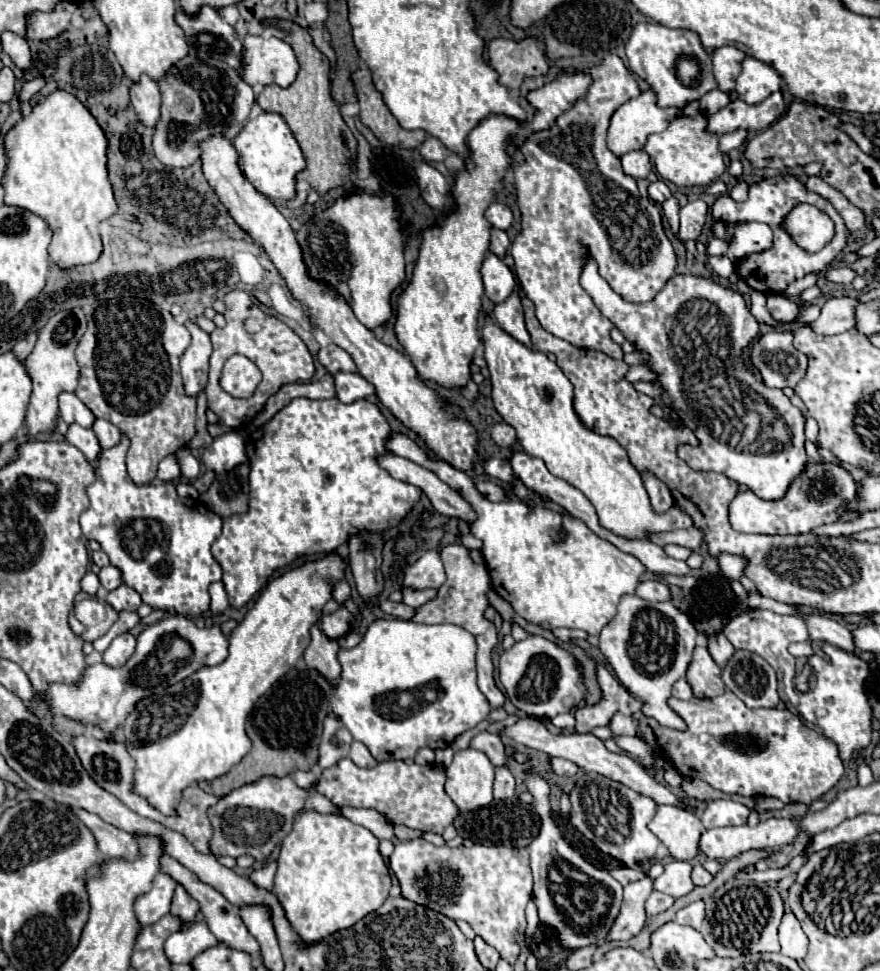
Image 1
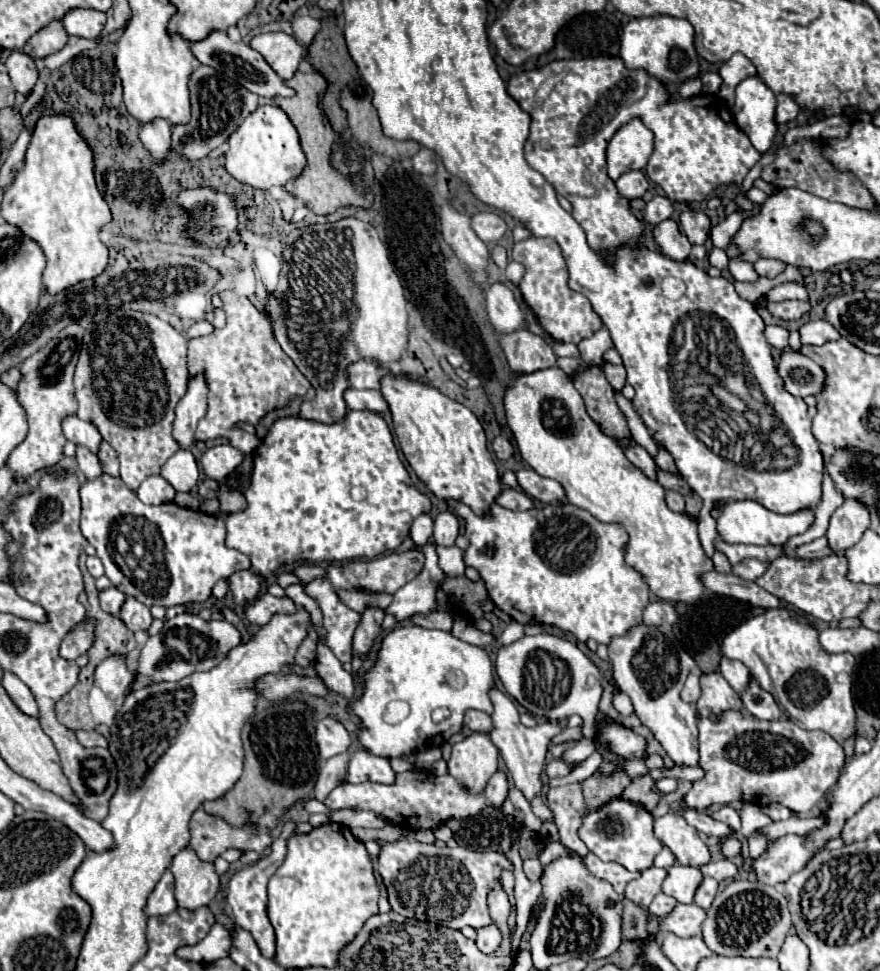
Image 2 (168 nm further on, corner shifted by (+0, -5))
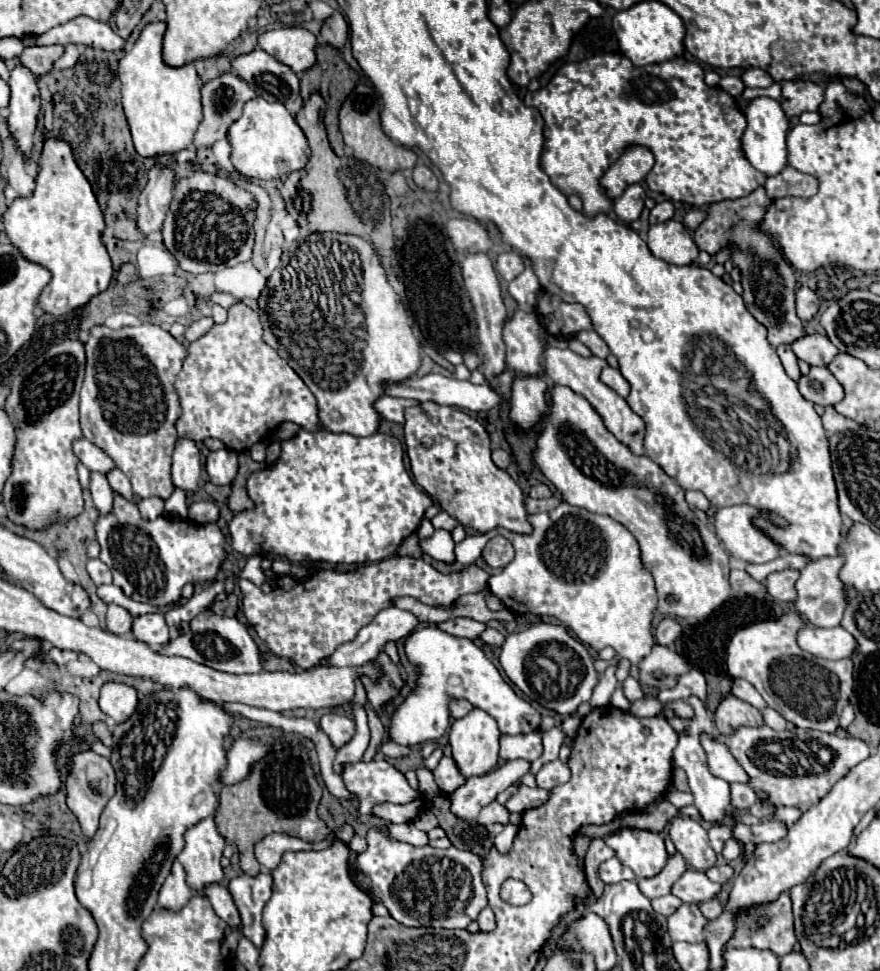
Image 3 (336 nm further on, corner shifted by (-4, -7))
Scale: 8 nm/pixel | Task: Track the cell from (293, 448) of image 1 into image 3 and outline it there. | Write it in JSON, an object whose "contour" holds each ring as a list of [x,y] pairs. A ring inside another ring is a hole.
{"contour":[[[300,430],[292,440],[286,440],[286,444],[282,444],[282,454],[280,454],[274,470],[258,470],[248,478],[248,494],[254,500],[254,508],[236,514],[228,526],[230,534],[232,534],[234,550],[244,556],[250,556],[254,552],[258,552],[258,554],[270,552],[274,556],[288,558],[290,562],[312,560],[312,562],[328,562],[328,564],[368,564],[368,562],[378,562],[378,560],[390,558],[390,556],[394,556],[400,542],[418,530],[426,508],[432,506],[430,496],[406,472],[402,444],[394,436],[386,436],[380,432],[376,432],[374,436],[366,436],[366,438],[356,438],[350,434],[334,434],[328,430],[322,430],[322,432]]]}

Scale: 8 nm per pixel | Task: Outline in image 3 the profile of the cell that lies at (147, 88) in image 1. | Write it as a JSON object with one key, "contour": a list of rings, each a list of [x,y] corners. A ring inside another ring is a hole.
{"contour":[[[156,164],[148,174],[148,184],[138,196],[138,230],[148,236],[162,228],[164,216],[172,200],[174,174],[168,166]]]}

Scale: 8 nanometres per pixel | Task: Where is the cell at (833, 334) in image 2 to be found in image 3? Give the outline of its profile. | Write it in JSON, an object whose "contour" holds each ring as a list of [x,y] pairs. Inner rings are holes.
{"contour":[[[806,334],[802,340],[790,344],[790,350],[808,366],[828,366],[838,354],[838,348],[834,348],[834,344],[820,334]]]}

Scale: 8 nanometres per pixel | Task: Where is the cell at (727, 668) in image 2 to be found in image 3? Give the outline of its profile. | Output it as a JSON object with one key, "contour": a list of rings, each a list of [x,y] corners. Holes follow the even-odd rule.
{"contour":[[[734,680],[734,684],[732,684],[732,694],[734,694],[736,698],[752,704],[752,706],[758,708],[760,712],[766,708],[764,698],[762,698],[762,696],[758,694],[758,690],[756,690],[750,682],[746,682],[746,680]]]}

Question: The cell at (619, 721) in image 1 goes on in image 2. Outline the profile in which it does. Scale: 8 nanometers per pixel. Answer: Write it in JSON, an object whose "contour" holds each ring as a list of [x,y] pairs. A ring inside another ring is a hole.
{"contour":[[[622,692],[614,696],[614,708],[616,708],[622,716],[630,716],[630,714],[634,712],[630,698],[626,698],[626,694],[622,694]]]}

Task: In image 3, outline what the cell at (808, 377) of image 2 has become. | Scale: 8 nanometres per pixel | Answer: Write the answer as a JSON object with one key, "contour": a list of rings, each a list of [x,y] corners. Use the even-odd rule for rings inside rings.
{"contour":[[[810,368],[808,376],[800,378],[798,384],[800,394],[820,406],[834,406],[844,398],[844,388],[838,384],[838,380],[828,372],[828,368]]]}

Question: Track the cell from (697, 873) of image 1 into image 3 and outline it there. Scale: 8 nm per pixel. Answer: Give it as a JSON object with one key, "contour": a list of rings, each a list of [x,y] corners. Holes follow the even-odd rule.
{"contour":[[[714,898],[714,900],[702,902],[702,904],[700,904],[700,910],[702,910],[702,914],[704,914],[708,920],[714,920],[714,918],[718,918],[718,916],[722,914],[722,904],[718,902],[718,898]]]}

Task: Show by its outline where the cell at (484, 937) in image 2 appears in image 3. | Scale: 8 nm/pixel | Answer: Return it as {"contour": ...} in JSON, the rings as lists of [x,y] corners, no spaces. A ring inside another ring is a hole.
{"contour":[[[488,906],[478,914],[478,920],[476,920],[476,922],[478,922],[478,926],[480,926],[482,932],[490,932],[490,930],[494,930],[494,926],[496,926],[496,924],[494,924],[494,914],[492,914],[492,910],[490,910]]]}

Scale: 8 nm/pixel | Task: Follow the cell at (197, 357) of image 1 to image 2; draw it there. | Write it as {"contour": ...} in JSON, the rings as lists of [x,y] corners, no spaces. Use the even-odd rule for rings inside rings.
{"contour":[[[200,372],[196,376],[190,376],[188,390],[176,406],[174,438],[182,448],[192,448],[196,424],[206,414],[206,408],[208,408],[208,382],[206,376]]]}

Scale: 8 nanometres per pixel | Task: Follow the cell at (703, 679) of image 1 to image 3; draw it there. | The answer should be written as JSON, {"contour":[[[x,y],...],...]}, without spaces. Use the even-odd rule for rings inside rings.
{"contour":[[[728,694],[716,714],[714,714],[714,722],[720,734],[724,736],[732,736],[732,732],[740,726],[762,726],[762,714],[756,708],[750,708],[750,704],[738,700],[736,696]]]}

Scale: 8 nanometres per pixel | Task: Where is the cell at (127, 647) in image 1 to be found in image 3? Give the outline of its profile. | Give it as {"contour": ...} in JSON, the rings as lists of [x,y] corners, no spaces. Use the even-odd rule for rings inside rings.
{"contour":[[[118,682],[104,684],[100,692],[100,708],[104,714],[114,718],[116,724],[126,722],[134,714],[136,706],[138,706],[138,700],[136,700],[134,688]]]}

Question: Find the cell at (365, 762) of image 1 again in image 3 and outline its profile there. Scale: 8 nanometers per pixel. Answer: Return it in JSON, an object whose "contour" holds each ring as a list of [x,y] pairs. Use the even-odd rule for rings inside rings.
{"contour":[[[384,760],[356,762],[342,770],[342,780],[360,800],[360,814],[370,814],[376,802],[408,804],[422,794],[406,782],[404,774]]]}

